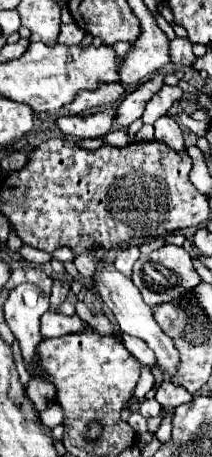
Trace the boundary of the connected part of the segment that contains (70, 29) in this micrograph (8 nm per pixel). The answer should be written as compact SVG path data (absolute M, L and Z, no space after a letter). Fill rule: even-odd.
M63 23L61 25L61 33L59 33L59 39L57 43L65 43L65 45L79 45L81 39L83 39L83 31L81 27L77 27L75 23Z

